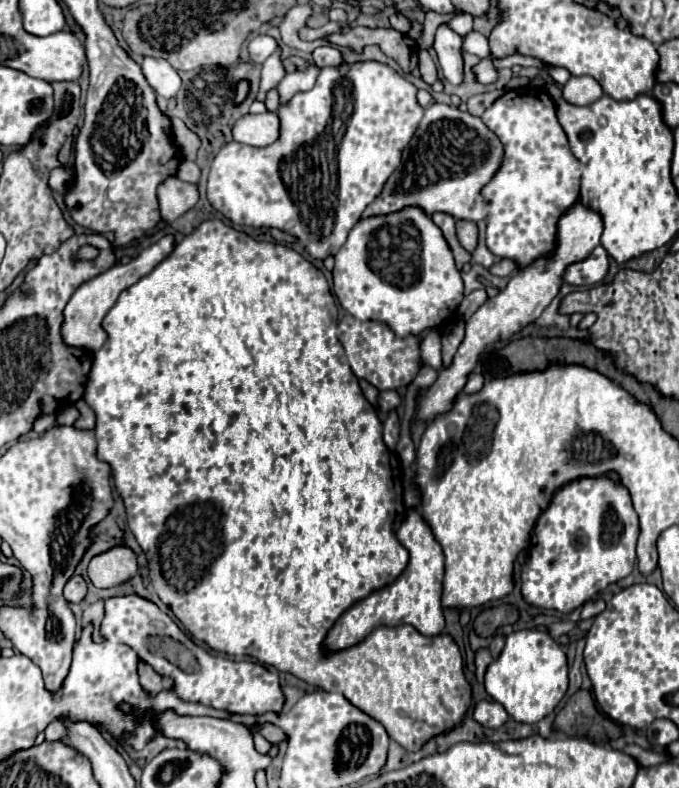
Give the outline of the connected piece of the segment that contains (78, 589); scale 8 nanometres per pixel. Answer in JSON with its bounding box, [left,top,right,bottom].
[65,575,87,603]

